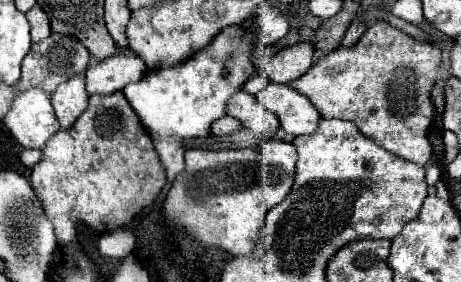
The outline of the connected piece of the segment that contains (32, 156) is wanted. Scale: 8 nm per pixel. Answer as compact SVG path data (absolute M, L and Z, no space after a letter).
M24 149L24 151L20 151L18 157L20 157L20 163L22 163L22 165L26 165L26 167L34 167L36 161L40 161L42 151L28 151L28 149Z

